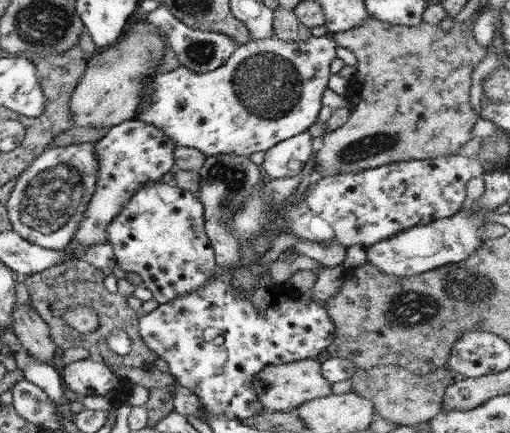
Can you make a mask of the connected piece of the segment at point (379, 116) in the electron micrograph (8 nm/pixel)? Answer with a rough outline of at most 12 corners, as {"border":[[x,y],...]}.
{"border":[[368,17],[313,178],[455,155],[477,119],[472,20]]}

